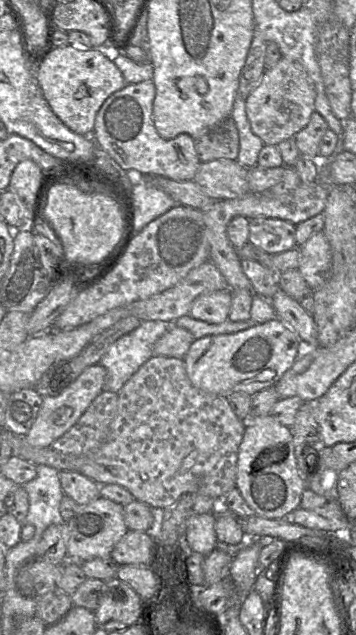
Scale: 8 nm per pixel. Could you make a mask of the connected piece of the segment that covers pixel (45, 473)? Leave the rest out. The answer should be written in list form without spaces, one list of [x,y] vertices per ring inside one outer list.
[[[37,465],[36,477],[22,487],[29,497],[29,510],[25,523],[35,527],[34,536],[41,540],[44,531],[52,524],[63,523],[60,503],[64,497],[59,472],[47,465]]]

